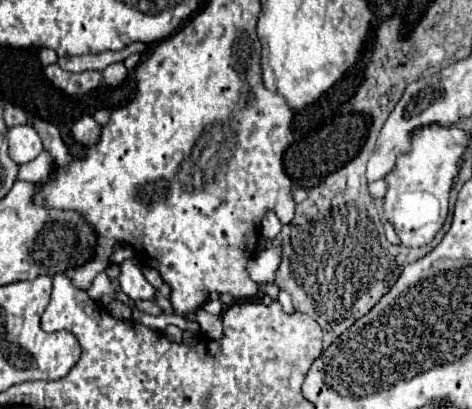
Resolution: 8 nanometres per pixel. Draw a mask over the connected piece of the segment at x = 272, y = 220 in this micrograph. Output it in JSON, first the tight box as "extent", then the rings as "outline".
{"extent":[261,211,281,241],"outline":[[[267,211],[265,213],[265,217],[263,217],[263,223],[261,223],[261,235],[267,239],[267,241],[271,241],[277,233],[281,231],[281,221],[279,221],[279,217],[275,215],[275,211]]]}

